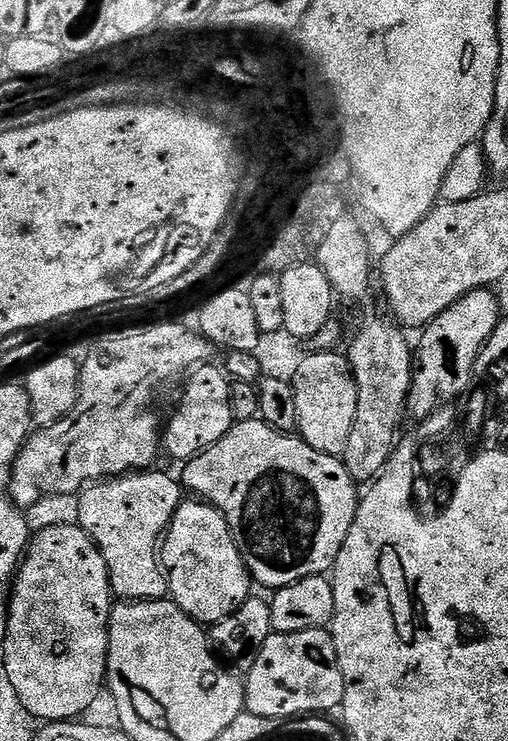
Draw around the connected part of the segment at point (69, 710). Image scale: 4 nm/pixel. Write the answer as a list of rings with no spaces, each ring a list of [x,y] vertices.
[[[71,523],[52,524],[49,528],[42,529],[37,536],[35,533],[29,539],[28,550],[24,553],[24,558],[20,561],[20,566],[16,569],[16,575],[10,584],[12,597],[8,600],[8,625],[4,628],[2,657],[5,660],[7,675],[10,677],[15,693],[18,694],[19,701],[36,722],[75,721],[77,718],[83,717],[80,715],[99,698],[100,688],[102,692],[108,674],[108,619],[114,607],[112,587],[108,581],[108,567],[96,543],[85,534],[79,523]]]

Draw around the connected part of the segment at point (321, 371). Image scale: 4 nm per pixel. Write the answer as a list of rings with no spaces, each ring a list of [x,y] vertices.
[[[313,351],[305,355],[291,381],[298,402],[298,435],[322,454],[343,457],[350,426],[354,426],[354,410],[358,410],[358,386],[347,355],[339,351]]]

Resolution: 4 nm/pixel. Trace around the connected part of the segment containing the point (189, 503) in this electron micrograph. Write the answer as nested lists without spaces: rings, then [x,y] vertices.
[[[199,498],[185,499],[178,506],[174,518],[168,523],[168,530],[162,537],[162,547],[158,552],[162,567],[168,578],[168,596],[191,620],[197,620],[201,626],[211,626],[222,622],[242,602],[246,602],[254,588],[254,581],[248,575],[244,565],[244,555],[232,537],[226,518],[213,506]]]

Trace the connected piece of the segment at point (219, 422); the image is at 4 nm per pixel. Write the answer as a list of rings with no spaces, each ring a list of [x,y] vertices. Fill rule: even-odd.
[[[209,362],[197,367],[187,377],[188,385],[180,396],[180,405],[173,410],[169,420],[167,417],[166,427],[162,432],[162,448],[174,459],[180,460],[179,462],[187,462],[200,452],[205,452],[207,448],[214,446],[214,442],[218,442],[218,438],[222,438],[232,429],[234,423],[230,410],[232,384],[229,377],[223,371],[220,373],[214,365],[215,363]]]

